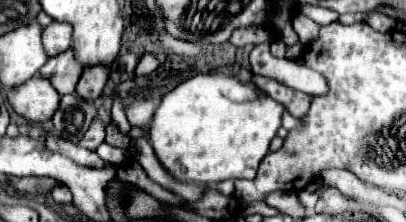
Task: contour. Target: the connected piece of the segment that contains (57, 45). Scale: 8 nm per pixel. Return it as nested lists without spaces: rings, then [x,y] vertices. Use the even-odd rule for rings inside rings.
[[[52,21],[44,33],[42,33],[42,43],[46,47],[46,53],[50,57],[70,49],[70,39],[72,39],[72,27],[70,23],[58,23],[58,21]]]

